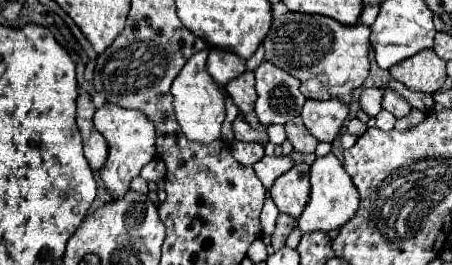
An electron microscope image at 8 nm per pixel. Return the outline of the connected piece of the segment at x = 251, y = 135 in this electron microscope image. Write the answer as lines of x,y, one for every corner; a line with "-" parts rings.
239,115
239,117
235,119
235,123
233,123
233,131
235,131
235,139
237,139
237,141
263,141
263,145
269,143
267,131
265,131
265,129
261,129
261,131
251,129
251,127
241,119
241,115

